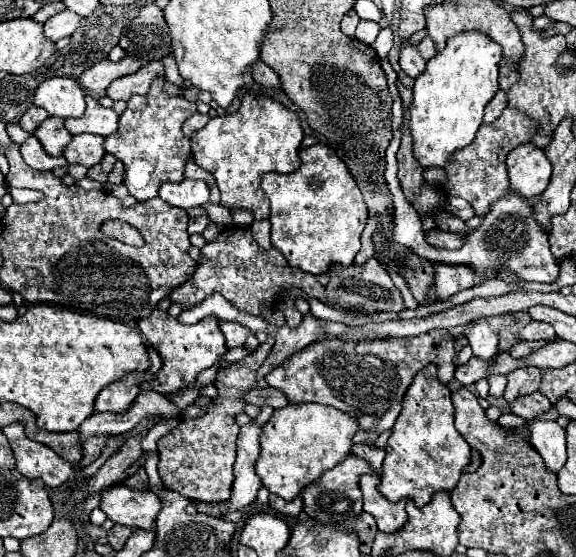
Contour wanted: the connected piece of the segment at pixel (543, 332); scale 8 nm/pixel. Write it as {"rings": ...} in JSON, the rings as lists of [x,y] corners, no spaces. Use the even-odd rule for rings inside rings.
{"rings":[[[531,321],[523,331],[521,331],[521,339],[527,341],[539,341],[539,339],[555,339],[555,329],[549,323],[541,323],[541,321]]]}

